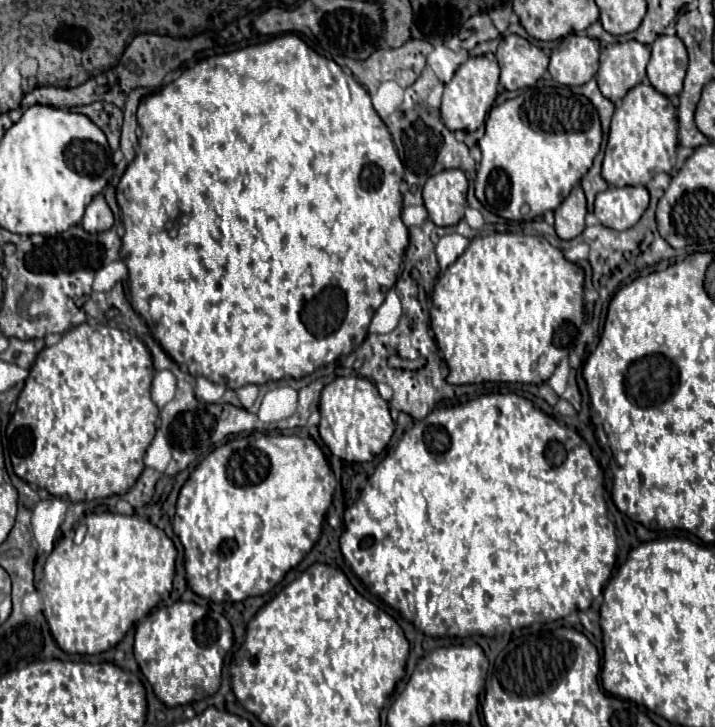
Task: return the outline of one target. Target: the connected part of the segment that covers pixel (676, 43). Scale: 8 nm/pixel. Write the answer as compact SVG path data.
M658 36L646 68L648 80L664 96L676 96L682 90L686 64L688 56L682 40L678 36Z

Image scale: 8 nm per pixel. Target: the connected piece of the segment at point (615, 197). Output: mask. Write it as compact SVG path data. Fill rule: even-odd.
M608 186L596 194L594 214L612 230L632 228L648 208L648 190L644 186Z

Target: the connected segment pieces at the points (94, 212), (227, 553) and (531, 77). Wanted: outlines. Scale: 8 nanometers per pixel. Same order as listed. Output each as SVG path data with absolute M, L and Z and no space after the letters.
M96 196L92 200L92 204L86 208L86 214L82 218L82 228L90 234L98 234L98 232L104 232L104 230L110 230L114 224L114 214L112 210L108 208L104 196Z
M256 432L244 438L234 438L228 440L226 444L218 446L214 452L210 452L198 466L196 470L190 474L190 478L186 480L186 484L180 490L178 502L176 502L176 516L172 520L172 530L174 534L180 538L182 546L184 546L184 566L186 566L186 582L188 586L202 598L208 598L212 602L240 602L248 596L260 596L266 594L268 590L272 590L290 568L294 568L316 544L316 540L320 538L322 532L322 522L324 516L330 508L333 501L333 494L338 482L326 462L324 452L320 450L320 446L312 440L312 438L300 438L300 436L291 434L279 434L276 436Z
M508 34L500 40L496 60L500 64L500 84L506 90L536 84L548 68L548 56L518 34Z

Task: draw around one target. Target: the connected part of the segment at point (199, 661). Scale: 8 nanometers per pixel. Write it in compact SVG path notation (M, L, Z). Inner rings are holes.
M174 602L172 606L150 612L136 626L134 656L136 662L152 684L156 696L166 706L190 704L212 696L220 688L220 674L224 654L232 648L230 622L204 606L194 602Z

